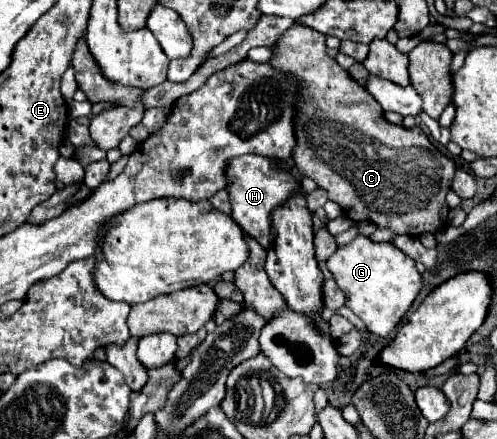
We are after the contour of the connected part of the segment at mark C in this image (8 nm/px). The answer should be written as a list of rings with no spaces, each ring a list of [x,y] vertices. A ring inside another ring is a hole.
[[[293,25],[279,45],[279,57],[271,61],[275,69],[283,69],[285,73],[293,73],[305,81],[305,95],[299,101],[299,111],[295,119],[295,135],[299,139],[299,147],[295,147],[295,171],[301,177],[309,177],[317,183],[317,187],[325,189],[329,199],[335,201],[345,217],[353,223],[369,221],[379,229],[391,229],[393,233],[419,237],[427,231],[437,233],[449,225],[449,211],[445,197],[451,191],[451,181],[457,171],[455,159],[443,155],[423,133],[421,127],[405,129],[403,125],[393,125],[387,121],[383,107],[367,93],[363,85],[349,77],[349,73],[339,67],[339,63],[327,55],[325,35],[303,27]]]

